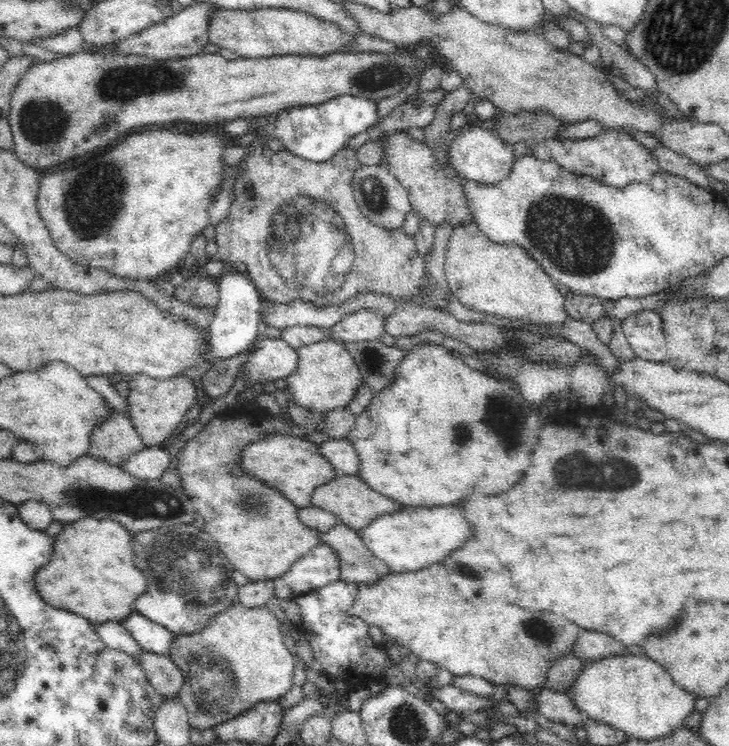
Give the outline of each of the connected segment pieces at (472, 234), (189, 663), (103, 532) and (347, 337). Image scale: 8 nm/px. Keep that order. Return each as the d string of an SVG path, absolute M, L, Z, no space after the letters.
M475 222L453 229L443 265L450 292L462 304L478 312L547 327L558 327L569 317L565 295L556 289L554 280L537 259L521 246L495 243Z
M238 602L212 618L205 628L175 636L168 655L186 675L186 684L177 698L185 706L192 727L198 730L215 727L257 704L278 701L288 693L293 685L294 658L284 645L284 635L278 628L278 622L276 614L266 607L246 607Z
M84 518L63 525L55 537L58 546L52 560L38 574L38 586L42 586L41 598L52 607L61 607L70 613L81 615L92 624L118 621L128 618L137 608L136 600L147 589L146 578L134 568L132 532L122 523L112 520Z
M362 308L358 312L348 314L328 329L330 338L338 342L378 341L385 333L384 323L388 318L377 310Z

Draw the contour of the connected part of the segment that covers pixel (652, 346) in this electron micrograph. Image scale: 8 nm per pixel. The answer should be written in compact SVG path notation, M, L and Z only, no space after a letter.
M643 310L631 314L621 326L636 357L652 362L668 360L665 331L658 311Z

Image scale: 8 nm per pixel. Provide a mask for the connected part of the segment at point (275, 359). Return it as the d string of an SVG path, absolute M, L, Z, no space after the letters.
M258 335L249 348L252 350L248 352L248 358L241 366L242 372L247 374L246 384L248 386L256 382L274 382L280 378L287 378L297 369L297 349L290 346L285 340Z

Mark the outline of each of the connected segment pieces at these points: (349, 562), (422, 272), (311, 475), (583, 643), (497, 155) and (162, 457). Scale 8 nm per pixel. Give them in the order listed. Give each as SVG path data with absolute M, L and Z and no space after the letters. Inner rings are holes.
M344 523L334 525L326 534L319 534L321 545L328 545L338 555L341 579L368 586L386 578L389 566L374 557L362 536Z
M252 142L248 150L248 156L242 159L240 164L236 166L238 168L238 175L234 176L234 186L231 190L232 202L230 204L230 212L228 212L228 216L226 216L224 222L220 222L215 226L215 244L217 245L217 251L214 254L214 258L224 262L228 269L231 269L232 265L236 262L244 262L246 264L246 270L248 270L246 276L254 283L256 290L262 296L280 304L286 304L293 300L301 300L315 304L317 307L339 305L344 304L359 294L379 294L379 296L394 297L394 300L398 301L412 300L412 298L430 300L431 276L427 276L429 272L425 270L424 259L420 251L418 251L415 237L408 235L403 227L388 230L386 227L374 224L365 218L360 207L357 205L352 187L353 174L360 166L356 149L350 148L349 144L346 144L332 158L320 163L310 162L304 158L300 158L290 150L280 151L276 154L272 153L268 147L260 142ZM247 184L252 184L252 187L254 187L254 198L248 198L246 196L244 187Z
M273 434L246 446L241 454L241 462L246 471L270 484L270 487L277 488L300 510L313 506L314 490L339 476L329 459L321 454L318 444L292 435Z
M582 630L582 634L573 642L572 652L586 663L628 654L624 643L618 642L610 634L596 634L586 630Z
M466 124L458 130L449 147L448 160L462 178L484 185L496 185L505 180L516 162L512 146L504 144L496 134L476 124Z
M146 447L130 456L120 468L142 480L160 479L170 464L170 453L160 447Z

